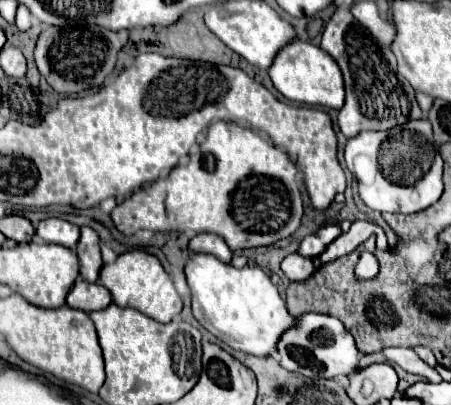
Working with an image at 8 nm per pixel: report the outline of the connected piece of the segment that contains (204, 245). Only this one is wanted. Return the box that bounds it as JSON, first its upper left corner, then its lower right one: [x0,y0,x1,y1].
[190,233,232,263]

